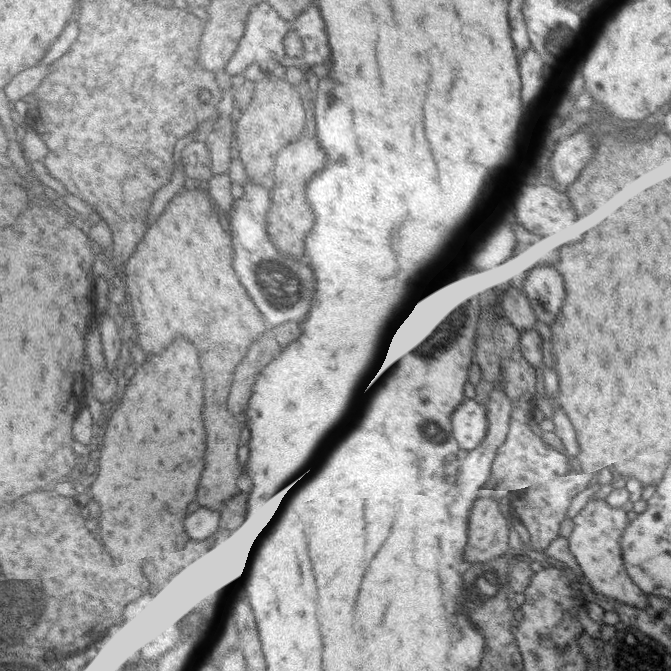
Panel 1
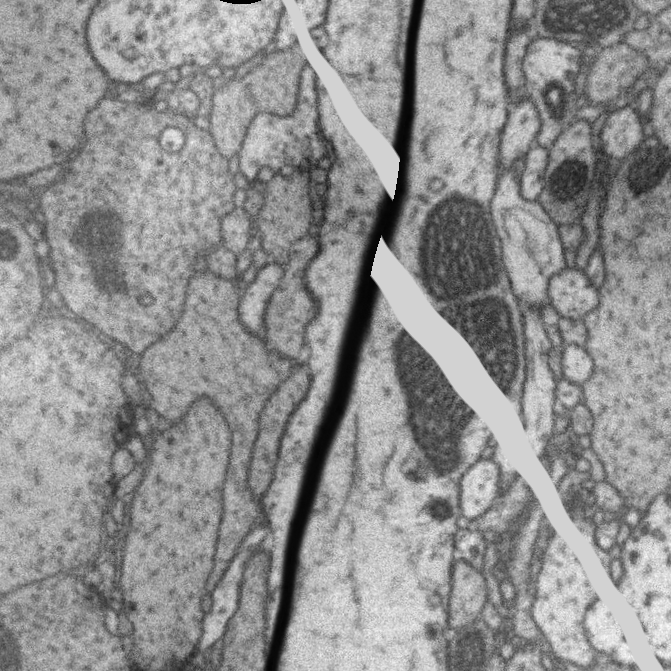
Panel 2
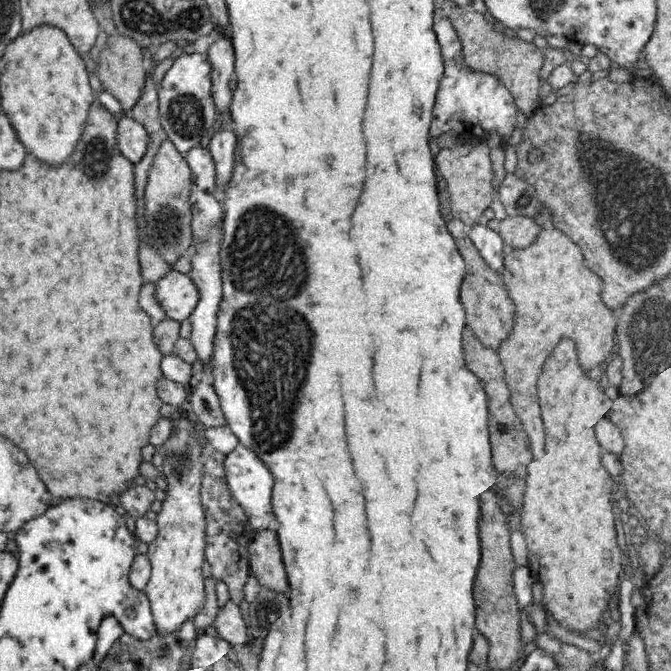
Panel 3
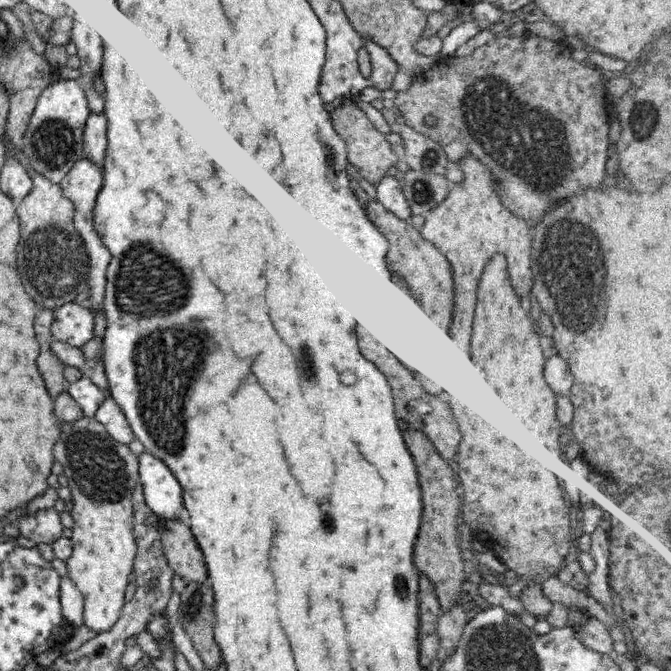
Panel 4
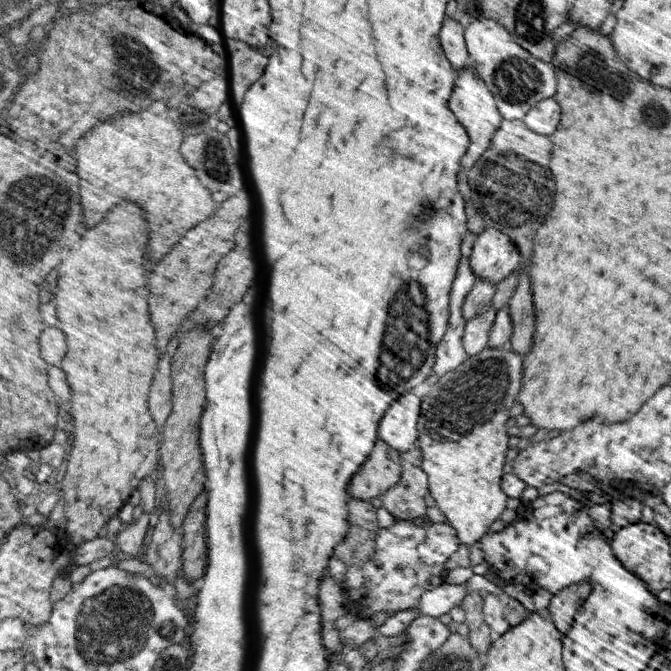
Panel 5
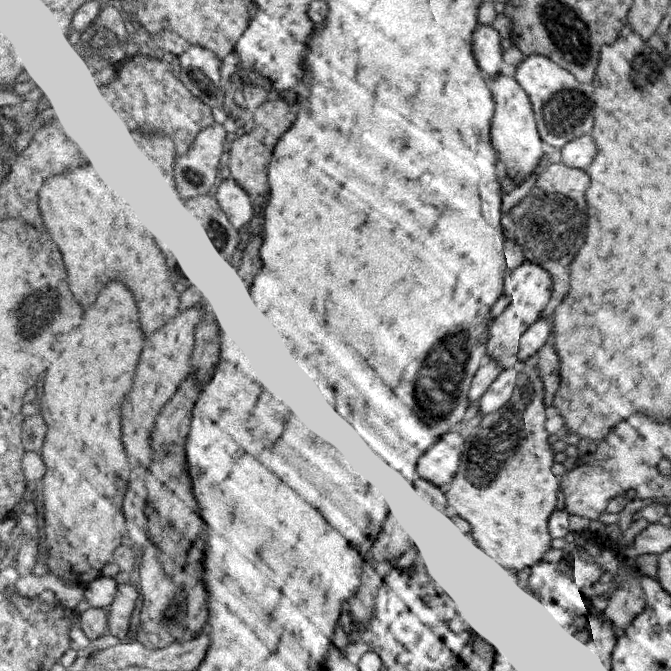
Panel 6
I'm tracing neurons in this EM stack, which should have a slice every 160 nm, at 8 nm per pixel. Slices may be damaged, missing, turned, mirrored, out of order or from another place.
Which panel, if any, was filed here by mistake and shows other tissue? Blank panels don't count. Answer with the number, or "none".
none

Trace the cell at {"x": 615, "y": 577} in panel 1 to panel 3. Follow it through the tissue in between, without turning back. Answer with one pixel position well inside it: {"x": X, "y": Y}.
{"x": 174, "y": 590}

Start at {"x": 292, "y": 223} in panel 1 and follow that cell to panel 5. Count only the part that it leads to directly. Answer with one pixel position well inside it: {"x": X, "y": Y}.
{"x": 194, "y": 265}

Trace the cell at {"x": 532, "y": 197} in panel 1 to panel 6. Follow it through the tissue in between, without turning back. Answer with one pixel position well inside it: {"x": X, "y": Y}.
{"x": 521, "y": 302}

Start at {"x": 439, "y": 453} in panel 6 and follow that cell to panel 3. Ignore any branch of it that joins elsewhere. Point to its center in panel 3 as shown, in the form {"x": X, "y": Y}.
{"x": 248, "y": 483}

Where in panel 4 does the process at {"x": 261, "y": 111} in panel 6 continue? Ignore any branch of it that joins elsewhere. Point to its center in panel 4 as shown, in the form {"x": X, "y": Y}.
{"x": 368, "y": 151}

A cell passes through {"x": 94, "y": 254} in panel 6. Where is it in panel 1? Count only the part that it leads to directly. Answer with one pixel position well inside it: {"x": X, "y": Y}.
{"x": 188, "y": 283}

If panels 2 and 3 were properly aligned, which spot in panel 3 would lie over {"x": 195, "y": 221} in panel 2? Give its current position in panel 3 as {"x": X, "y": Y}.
{"x": 556, "y": 191}

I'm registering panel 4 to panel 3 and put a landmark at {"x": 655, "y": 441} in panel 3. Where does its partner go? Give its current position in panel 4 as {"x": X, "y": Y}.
{"x": 604, "y": 373}

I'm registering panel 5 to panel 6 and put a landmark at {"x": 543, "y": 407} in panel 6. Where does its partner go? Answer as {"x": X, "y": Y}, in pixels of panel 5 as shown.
{"x": 518, "y": 381}

